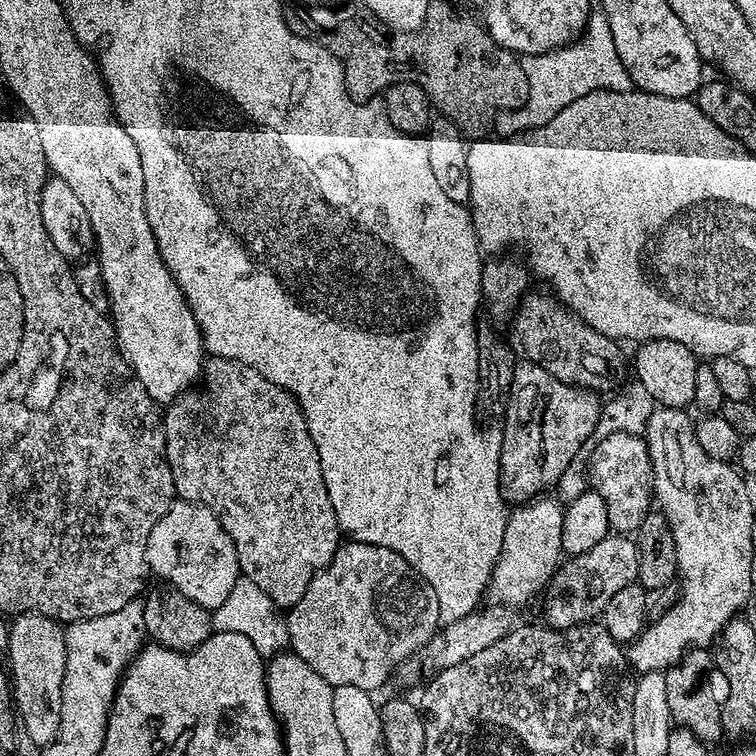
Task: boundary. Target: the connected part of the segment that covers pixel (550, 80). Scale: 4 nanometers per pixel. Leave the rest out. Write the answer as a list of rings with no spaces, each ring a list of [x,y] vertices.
[[[599,10],[593,11],[588,17],[588,24],[579,42],[573,42],[565,48],[556,48],[553,52],[543,52],[537,56],[525,56],[522,60],[526,78],[529,79],[529,98],[517,110],[501,112],[496,119],[494,130],[502,138],[511,138],[519,134],[527,134],[534,128],[540,128],[548,120],[553,120],[570,102],[578,102],[578,98],[586,98],[591,92],[630,92],[634,85],[626,66],[622,66],[622,58],[618,58],[618,50],[614,50],[614,34],[610,34],[610,22],[606,14]]]

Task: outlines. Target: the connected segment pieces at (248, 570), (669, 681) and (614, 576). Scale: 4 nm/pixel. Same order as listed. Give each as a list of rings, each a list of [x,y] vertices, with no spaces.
[[[212,358],[205,363],[202,383],[183,392],[178,399],[167,405],[163,417],[166,458],[170,462],[177,497],[180,500],[189,500],[192,504],[203,504],[216,515],[218,522],[234,542],[234,550],[238,554],[243,579],[254,582],[254,586],[259,586],[261,590],[266,590],[266,594],[270,594],[270,598],[280,609],[287,610],[294,607],[302,598],[302,594],[306,594],[313,578],[328,567],[328,563],[334,558],[336,549],[342,543],[340,523],[334,514],[334,506],[330,506],[330,494],[326,494],[326,482],[322,478],[322,462],[318,458],[314,438],[310,438],[306,418],[302,414],[295,396],[291,396],[286,389],[270,382],[262,374],[258,374],[258,370],[254,370],[250,366],[238,364],[234,360]]]
[[[708,650],[685,652],[683,660],[673,664],[664,672],[666,678],[666,698],[670,701],[670,714],[679,727],[690,730],[698,739],[709,746],[715,740],[725,739],[720,713],[721,697],[716,696],[717,686],[723,685],[724,675],[720,672],[713,653]]]
[[[609,534],[586,554],[565,559],[546,589],[547,595],[552,595],[544,604],[547,627],[572,628],[603,617],[606,602],[618,590],[637,583],[639,553],[637,541],[631,535]]]

